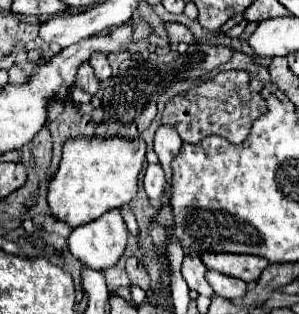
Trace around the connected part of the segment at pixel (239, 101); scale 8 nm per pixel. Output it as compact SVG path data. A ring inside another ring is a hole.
M221 71L211 81L171 97L163 109L163 123L175 127L187 143L201 143L209 135L219 135L229 143L241 143L247 139L251 125L267 113L267 101L257 91L251 91L249 83L251 75L247 71Z

